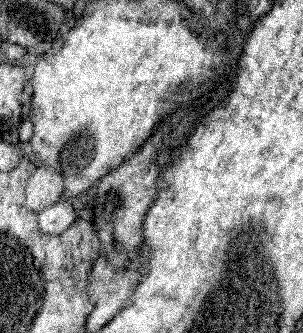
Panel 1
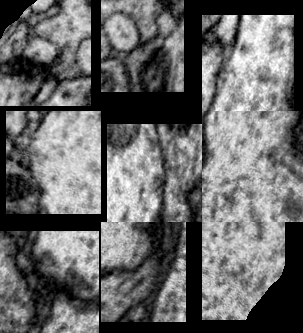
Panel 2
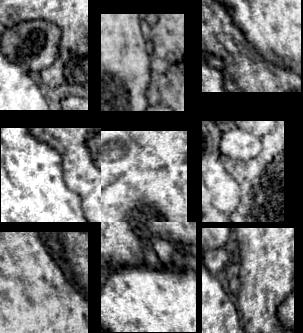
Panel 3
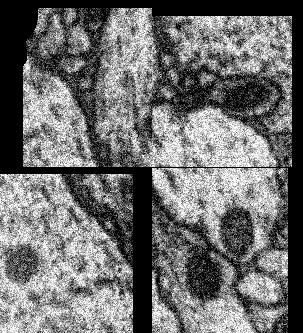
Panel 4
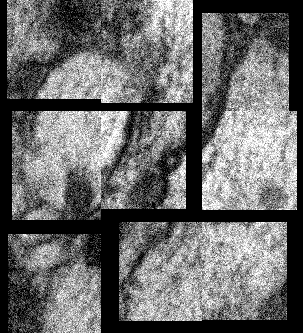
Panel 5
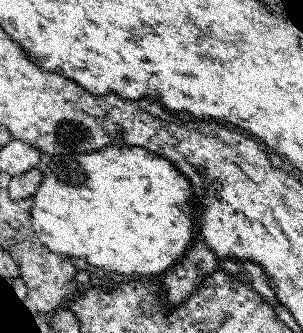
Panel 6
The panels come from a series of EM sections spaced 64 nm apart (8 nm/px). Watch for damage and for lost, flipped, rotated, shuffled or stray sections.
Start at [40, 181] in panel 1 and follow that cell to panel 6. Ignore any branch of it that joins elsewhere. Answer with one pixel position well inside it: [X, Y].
[23, 185]

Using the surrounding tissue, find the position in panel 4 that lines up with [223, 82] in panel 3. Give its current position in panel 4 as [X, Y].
[123, 242]

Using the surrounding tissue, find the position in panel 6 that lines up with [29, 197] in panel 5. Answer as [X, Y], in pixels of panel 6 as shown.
[32, 210]

